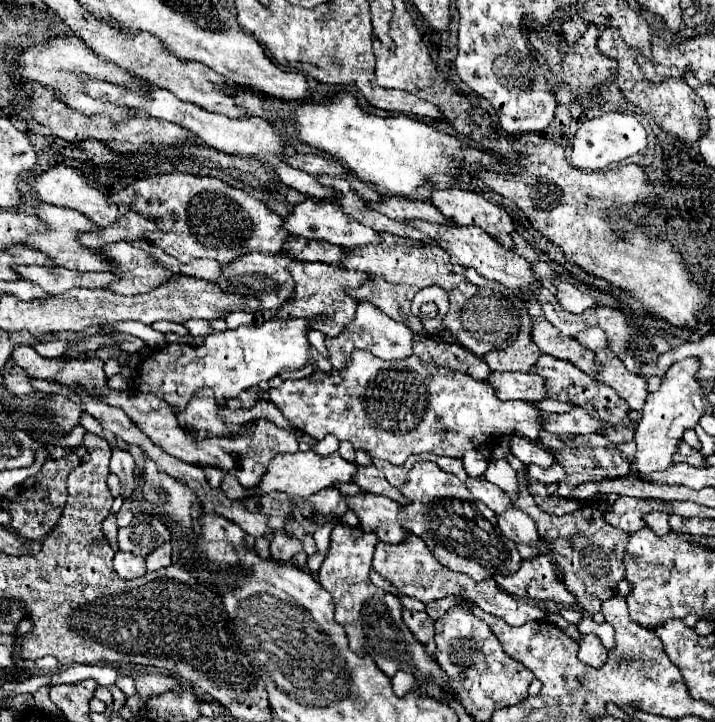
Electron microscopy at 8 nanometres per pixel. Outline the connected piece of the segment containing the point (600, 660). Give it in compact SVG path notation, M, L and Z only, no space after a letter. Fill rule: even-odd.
M585 634L579 640L579 660L583 664L589 664L593 668L601 668L605 664L605 646L601 644L601 640L595 634Z

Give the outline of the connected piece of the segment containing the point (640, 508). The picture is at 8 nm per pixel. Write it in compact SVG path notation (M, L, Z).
M619 498L611 504L611 508L603 514L603 518L625 530L625 532L637 532L641 530L645 524L643 524L643 516L647 512L653 512L653 510L665 510L665 512L671 512L669 504L663 502L663 500L657 500L657 498L651 498L651 500L643 500L643 498Z

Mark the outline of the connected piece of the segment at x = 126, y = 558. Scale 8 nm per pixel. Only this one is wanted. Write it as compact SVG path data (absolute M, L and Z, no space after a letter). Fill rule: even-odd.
M117 552L115 554L115 572L123 580L141 578L147 572L145 570L145 558L143 556L135 556L131 552Z

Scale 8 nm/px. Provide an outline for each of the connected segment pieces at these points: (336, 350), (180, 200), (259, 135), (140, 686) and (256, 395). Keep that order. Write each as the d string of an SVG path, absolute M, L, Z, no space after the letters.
M359 302L357 306L357 314L355 320L335 338L325 338L329 356L331 356L331 364L335 370L341 370L347 366L347 360L351 358L353 350L369 350L373 356L381 358L381 360L403 360L409 358L413 352L413 332L401 324L395 322L391 318L387 318L377 306L373 306L371 302Z
M155 174L141 178L125 190L111 196L117 202L129 204L141 216L149 216L157 222L159 232L149 234L147 240L165 250L179 262L191 262L195 258L213 258L219 264L231 264L243 256L243 252L281 254L291 234L283 228L283 218L269 210L261 200L241 188L233 188L227 182L211 176L193 174Z
M87 82L85 84L85 92L95 96L95 98L107 98L107 100L115 100L119 104L125 104L125 106L133 106L133 108L141 108L145 110L149 116L153 118L161 118L161 120L167 120L167 122L173 122L173 124L179 124L187 130L191 130L203 144L211 146L211 148L217 148L225 154L231 154L231 156L237 156L237 158L257 158L261 160L263 164L271 166L271 170L275 172L277 180L287 184L289 188L293 190L299 190L301 194L305 196L311 196L311 198L317 198L317 200L327 200L327 198L333 198L335 196L335 190L331 186L323 186L319 184L319 180L303 170L295 170L291 168L285 160L287 160L287 154L285 154L285 142L281 140L281 136L277 134L277 130L263 118L253 118L253 116L247 116L247 118L227 118L223 114L215 114L215 112L207 112L191 102L183 102L179 100L177 96L173 96L169 90L161 90L161 88L155 88L153 92L141 96L139 92L125 92L117 86L107 86L105 82Z
M145 674L145 676L135 678L135 688L137 688L137 692L143 698L151 698L151 696L163 694L165 690L175 688L177 684L179 684L177 680L173 680L169 676L163 676L163 674Z
M251 386L251 388L243 390L237 398L227 398L225 406L231 408L231 410L247 410L259 400L261 400L261 388L259 386Z

